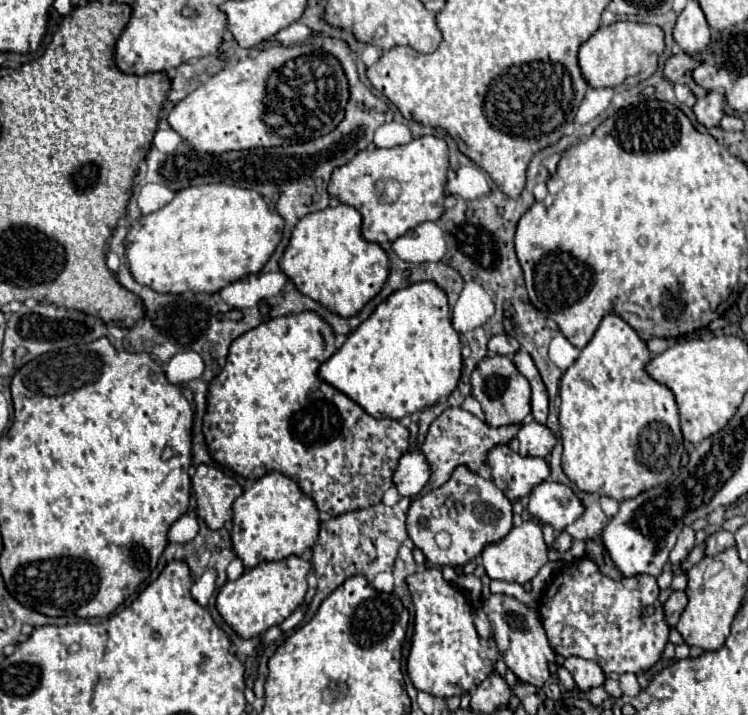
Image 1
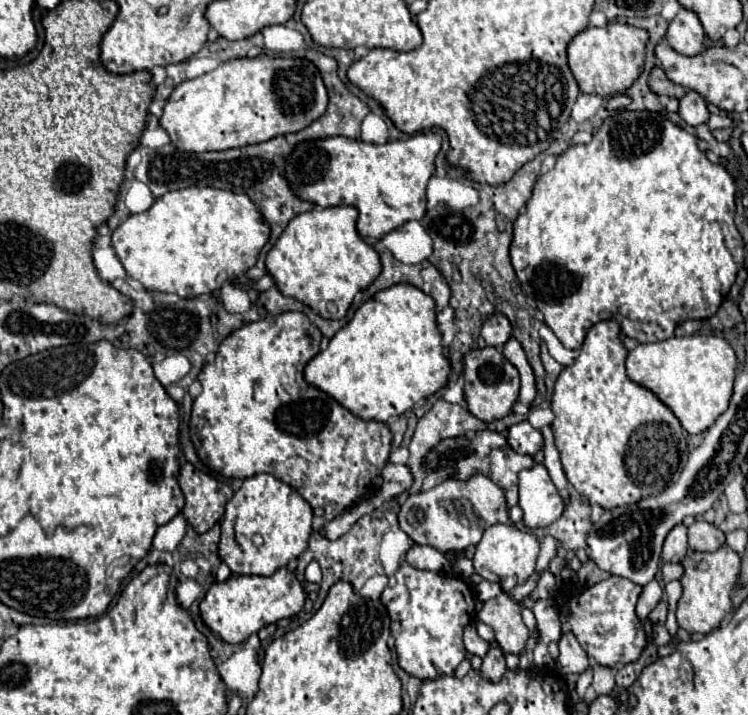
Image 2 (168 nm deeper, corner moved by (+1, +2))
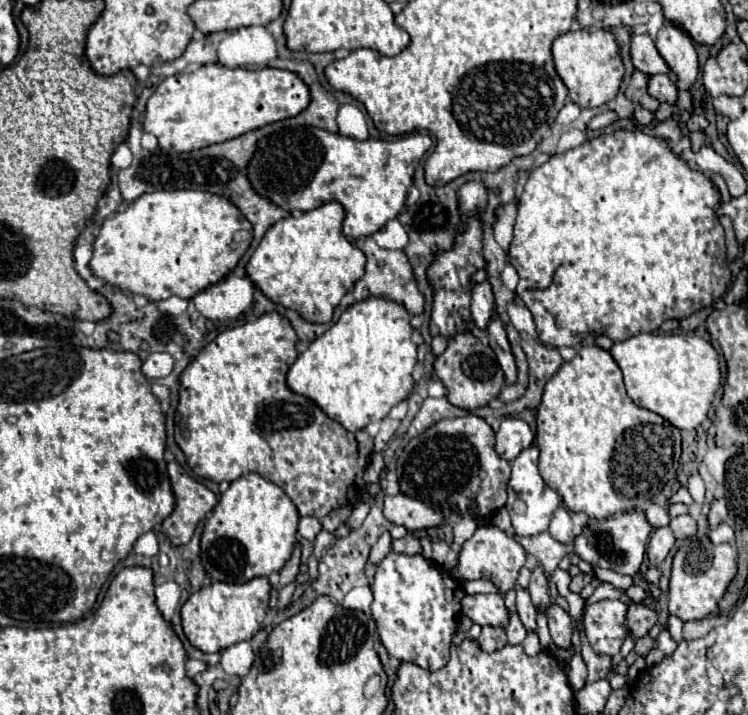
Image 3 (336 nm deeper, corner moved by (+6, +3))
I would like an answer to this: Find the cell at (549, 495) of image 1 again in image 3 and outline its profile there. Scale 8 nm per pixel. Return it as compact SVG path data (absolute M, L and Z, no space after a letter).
M537 446L525 448L513 462L511 462L511 478L509 478L509 500L505 508L509 510L513 528L517 536L535 536L549 528L549 522L553 518L553 512L559 508L561 498L555 490L547 486L547 482L541 478L537 468Z

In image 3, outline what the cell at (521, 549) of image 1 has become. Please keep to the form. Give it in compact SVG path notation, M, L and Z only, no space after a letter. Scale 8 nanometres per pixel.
M479 526L475 534L469 540L465 540L465 544L459 550L455 576L459 580L487 578L493 584L497 584L503 592L509 592L511 588L515 588L515 580L523 564L525 564L525 550L521 544L517 544L513 538L509 538L495 526Z

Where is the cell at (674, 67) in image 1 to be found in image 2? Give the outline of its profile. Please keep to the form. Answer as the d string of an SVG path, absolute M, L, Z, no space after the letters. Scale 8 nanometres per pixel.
M654 67L650 71L648 85L658 95L668 95L668 97L678 97L680 99L686 93L684 87L678 87L676 83L670 83L670 79L666 79L666 73L662 71L662 67Z

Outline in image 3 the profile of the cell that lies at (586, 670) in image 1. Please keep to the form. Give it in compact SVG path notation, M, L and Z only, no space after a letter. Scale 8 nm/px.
M553 602L547 608L543 608L543 612L547 614L549 632L551 632L551 638L553 638L555 646L567 648L571 644L571 632L573 632L569 614L561 606L557 606Z

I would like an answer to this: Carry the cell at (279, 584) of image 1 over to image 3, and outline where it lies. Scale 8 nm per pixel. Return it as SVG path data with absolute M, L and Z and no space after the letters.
M253 578L247 584L213 582L211 586L193 592L181 606L181 626L187 640L201 652L221 652L241 640L251 640L269 610L271 584L267 578Z

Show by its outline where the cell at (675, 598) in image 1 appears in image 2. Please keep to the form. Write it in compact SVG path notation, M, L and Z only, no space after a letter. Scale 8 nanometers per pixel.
M662 599L656 607L654 607L654 611L650 613L650 619L652 619L652 623L666 623L666 615L668 615L668 601L666 599Z

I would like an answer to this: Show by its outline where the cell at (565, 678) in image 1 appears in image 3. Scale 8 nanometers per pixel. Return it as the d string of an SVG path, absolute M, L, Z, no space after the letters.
M517 588L517 612L519 612L519 618L529 632L537 628L537 622L535 622L537 612L533 608L533 602L531 602L527 588Z

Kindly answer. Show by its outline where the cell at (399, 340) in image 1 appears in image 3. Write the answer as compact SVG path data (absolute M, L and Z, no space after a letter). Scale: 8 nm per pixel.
M365 298L355 302L327 332L323 332L305 352L297 356L287 372L287 386L295 394L313 400L329 418L345 426L345 430L363 430L369 422L383 420L395 404L411 394L415 386L411 372L417 364L417 346L411 342L411 332L413 328L409 324L409 314L401 304L385 298Z

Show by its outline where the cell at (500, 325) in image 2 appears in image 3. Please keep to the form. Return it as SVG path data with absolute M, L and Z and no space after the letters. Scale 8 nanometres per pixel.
M481 282L473 286L473 298L471 298L471 316L473 322L477 324L477 328L487 328L489 318L495 310L495 302L493 302L493 290L489 286L489 282Z

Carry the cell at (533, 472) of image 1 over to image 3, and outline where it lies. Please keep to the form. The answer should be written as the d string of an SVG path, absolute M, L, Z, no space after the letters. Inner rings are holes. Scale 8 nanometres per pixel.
M467 414L461 418L443 418L417 438L411 438L397 458L397 474L403 494L433 506L451 508L459 516L487 520L507 502L511 464L495 454L491 426L475 414ZM471 506L475 506L475 514L469 510Z

